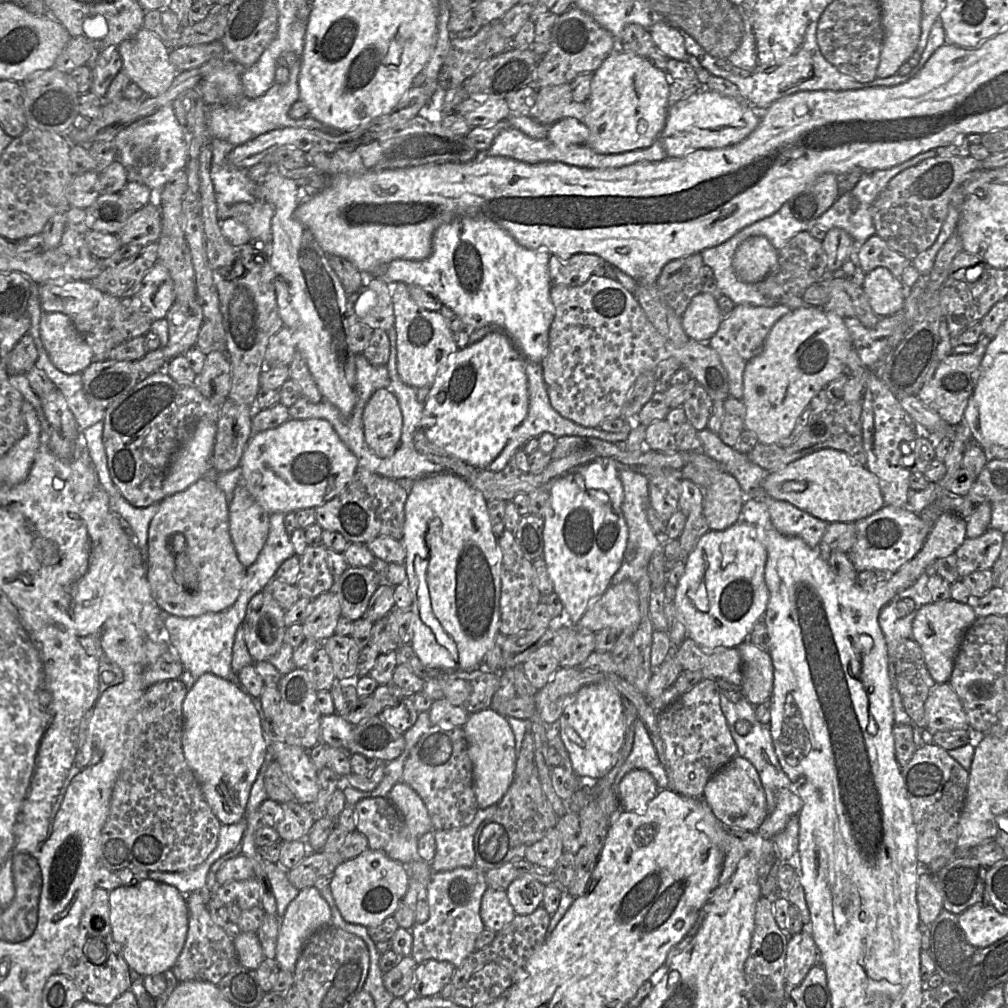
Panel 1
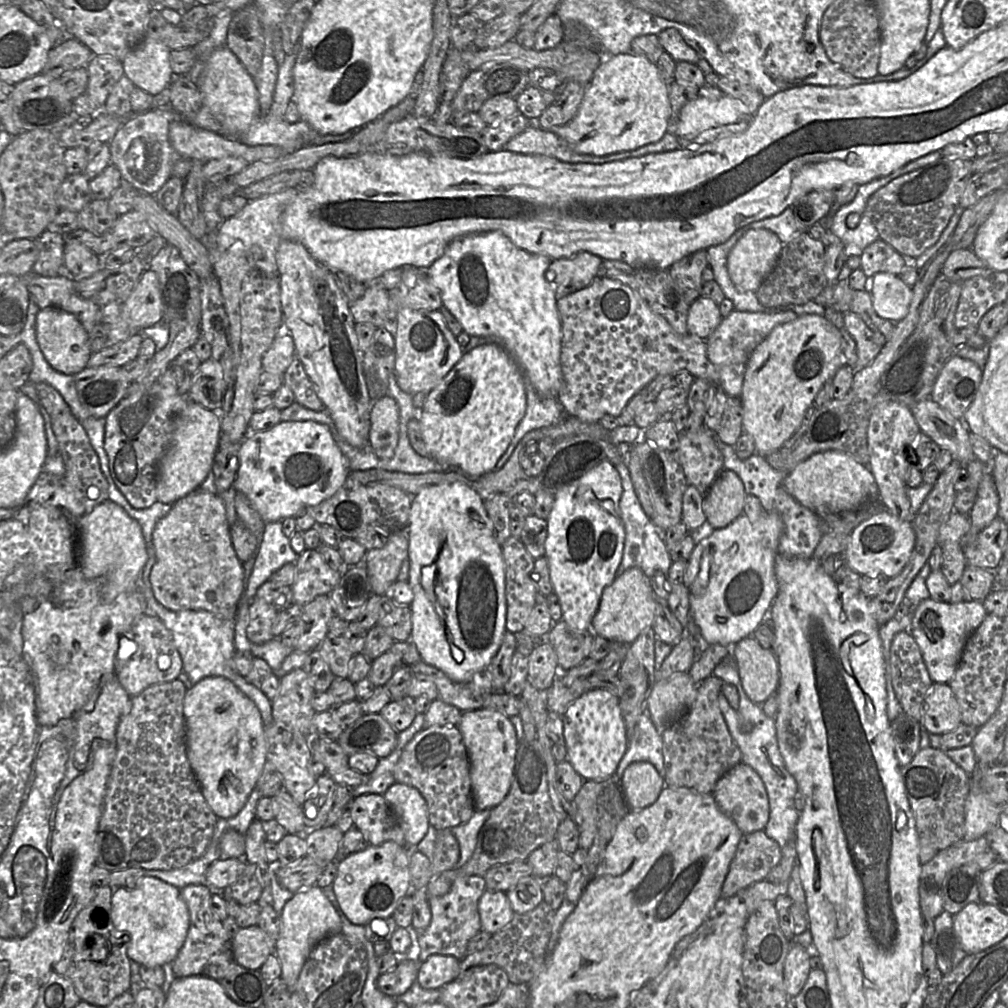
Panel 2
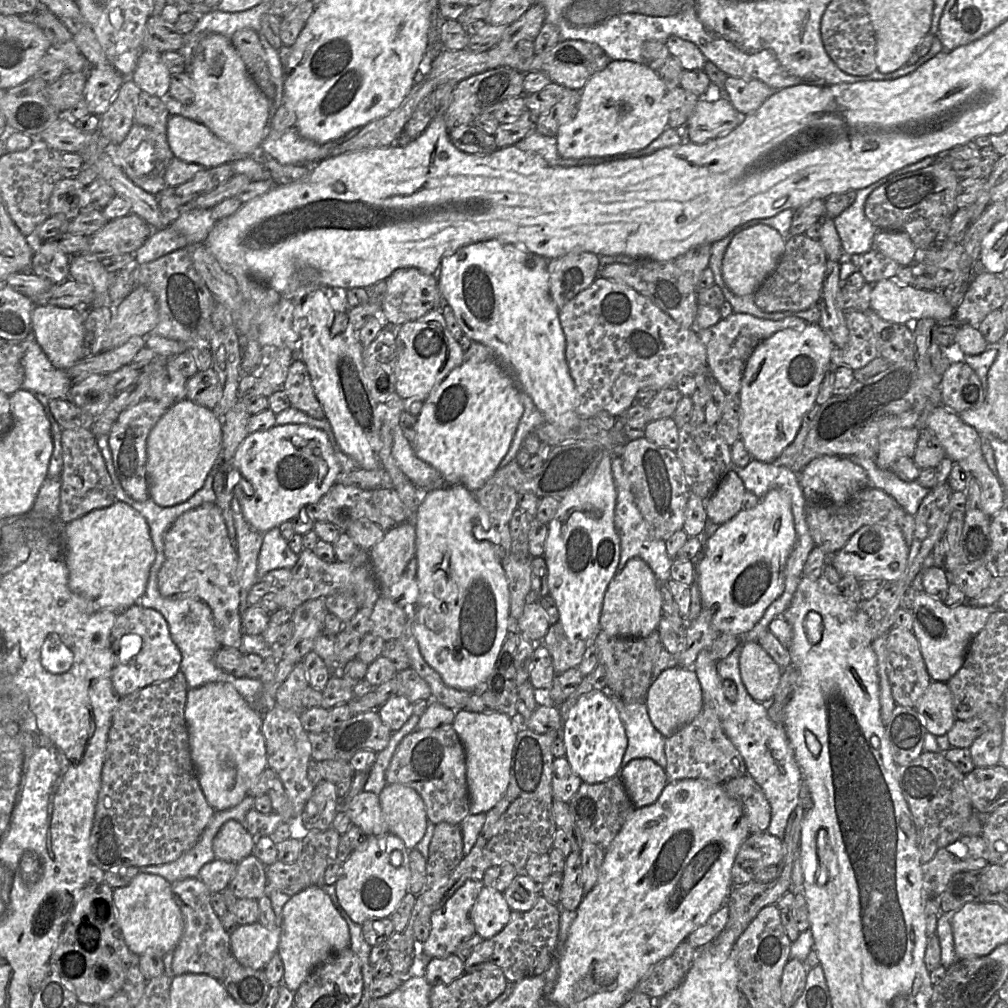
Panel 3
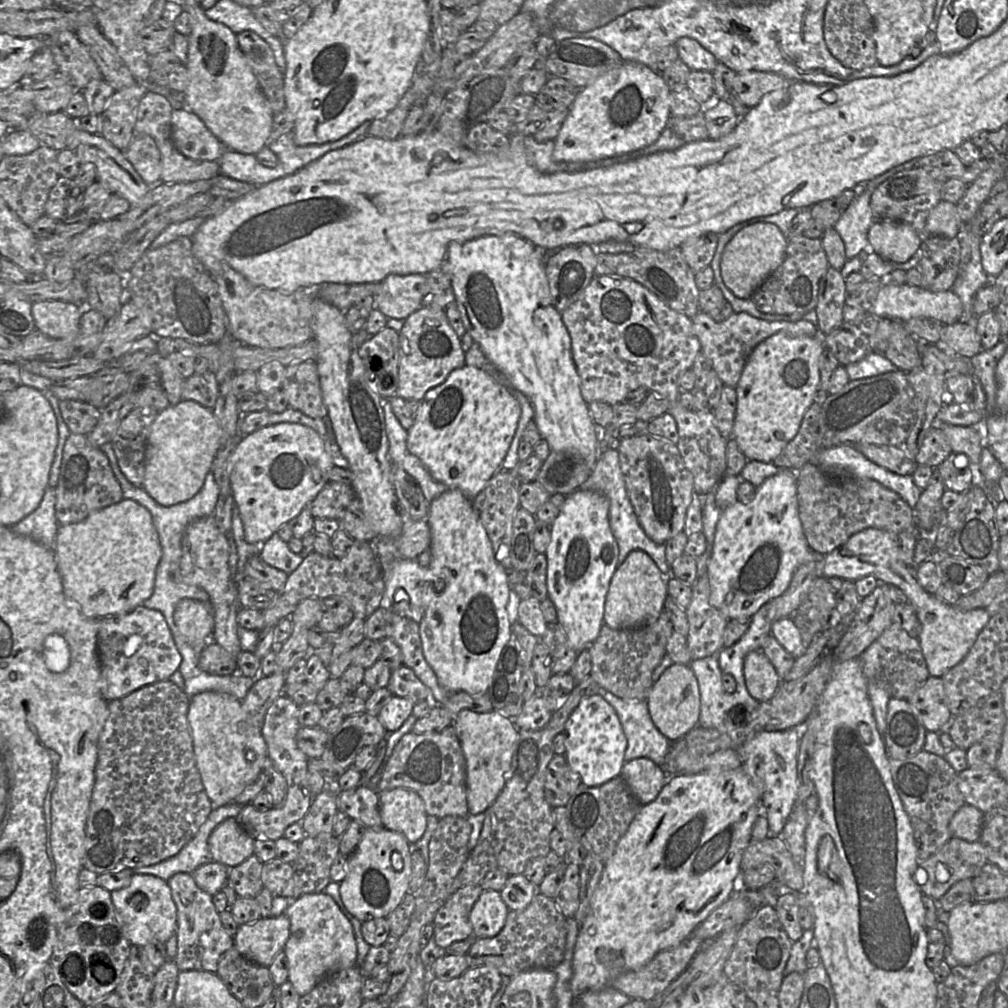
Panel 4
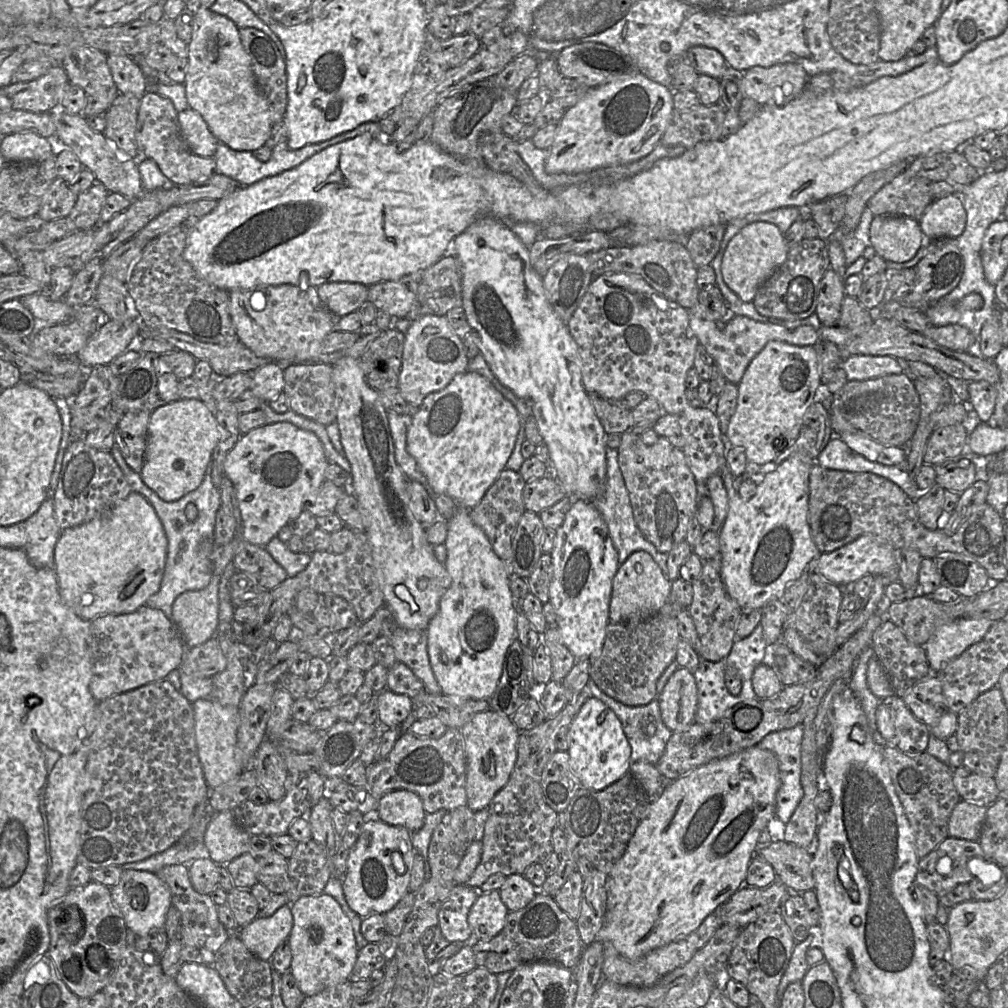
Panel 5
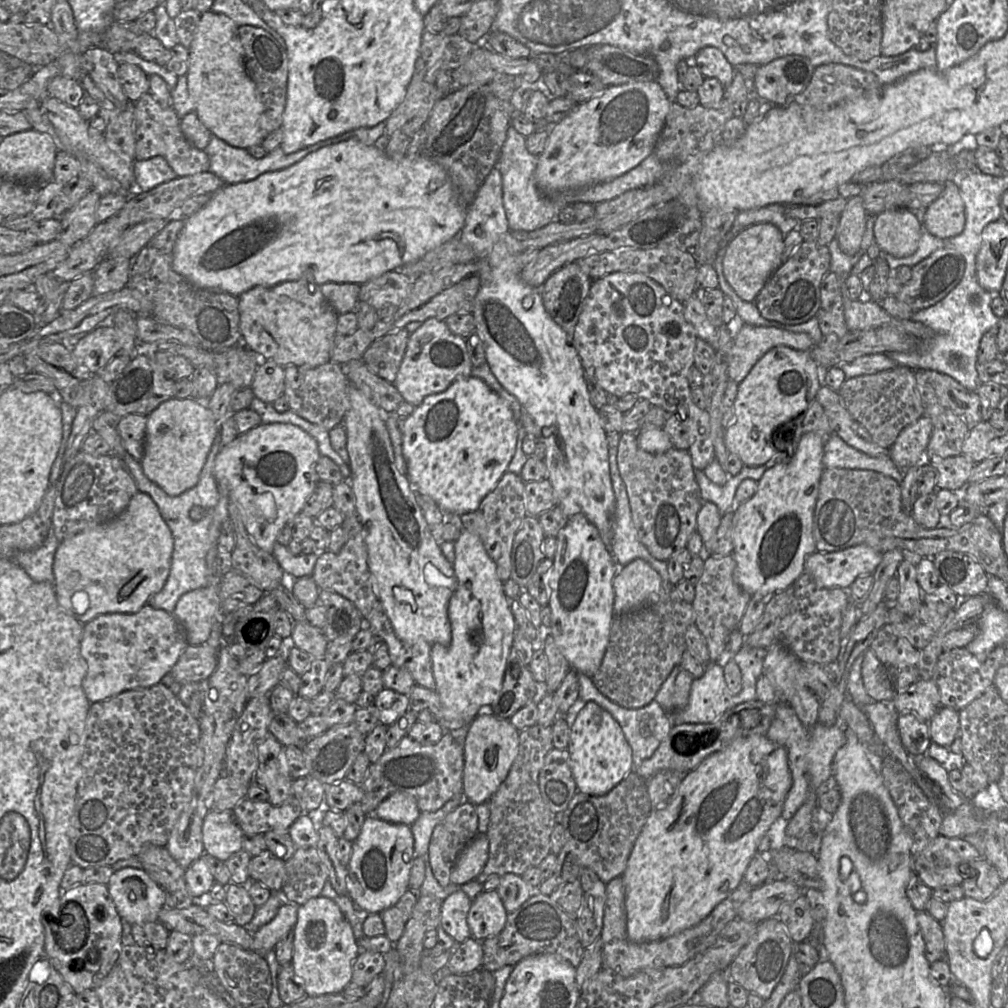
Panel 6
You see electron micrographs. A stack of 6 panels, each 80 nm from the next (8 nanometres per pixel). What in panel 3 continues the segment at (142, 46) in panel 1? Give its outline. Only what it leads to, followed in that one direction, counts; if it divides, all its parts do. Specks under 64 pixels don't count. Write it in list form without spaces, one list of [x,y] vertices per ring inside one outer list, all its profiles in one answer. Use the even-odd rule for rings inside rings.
[[[144,49],[130,79],[143,92],[161,98],[168,94],[170,75],[161,53]]]

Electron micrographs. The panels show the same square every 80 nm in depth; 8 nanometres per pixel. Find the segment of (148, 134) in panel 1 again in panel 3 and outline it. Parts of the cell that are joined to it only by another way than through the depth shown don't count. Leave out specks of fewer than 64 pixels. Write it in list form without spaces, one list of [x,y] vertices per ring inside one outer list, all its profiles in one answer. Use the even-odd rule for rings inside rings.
[[[134,123],[126,138],[118,145],[110,145],[113,162],[128,178],[146,192],[158,195],[167,185],[165,172],[174,156],[167,141],[167,128],[154,128]]]

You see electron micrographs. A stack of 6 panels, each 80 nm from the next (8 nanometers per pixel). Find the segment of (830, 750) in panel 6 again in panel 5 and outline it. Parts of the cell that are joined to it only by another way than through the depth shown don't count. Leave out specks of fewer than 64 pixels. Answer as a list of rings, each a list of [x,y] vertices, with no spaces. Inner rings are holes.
[[[798,724],[766,735],[757,746],[771,751],[778,760],[780,787],[776,795],[775,818],[786,824],[803,797],[801,745],[803,726]]]

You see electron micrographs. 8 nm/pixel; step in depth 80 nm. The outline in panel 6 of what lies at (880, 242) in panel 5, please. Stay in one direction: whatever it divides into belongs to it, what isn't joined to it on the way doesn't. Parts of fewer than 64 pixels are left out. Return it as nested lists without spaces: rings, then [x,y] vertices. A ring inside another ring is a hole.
[[[888,209],[875,217],[873,232],[874,242],[881,253],[904,258],[918,249],[922,234],[921,221],[909,209]]]

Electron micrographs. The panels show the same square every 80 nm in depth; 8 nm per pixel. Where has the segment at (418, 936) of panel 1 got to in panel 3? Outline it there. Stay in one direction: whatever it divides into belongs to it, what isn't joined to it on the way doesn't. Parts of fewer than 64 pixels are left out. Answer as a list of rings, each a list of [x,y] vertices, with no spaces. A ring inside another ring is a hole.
[[[468,880],[430,917],[431,930],[428,939],[422,943],[423,953],[432,958],[446,957],[455,954],[461,943],[476,934],[470,912],[480,891],[484,887],[482,881]]]

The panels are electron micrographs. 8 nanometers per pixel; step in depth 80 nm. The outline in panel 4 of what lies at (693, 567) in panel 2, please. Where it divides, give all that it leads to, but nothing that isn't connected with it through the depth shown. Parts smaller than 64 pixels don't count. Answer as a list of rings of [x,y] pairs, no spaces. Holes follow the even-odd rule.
[[[781,469],[766,478],[753,499],[743,504],[739,500],[722,511],[716,525],[713,549],[707,563],[711,593],[709,602],[729,621],[752,616],[769,600],[780,596],[790,585],[800,565],[822,560],[821,553],[812,550],[806,540],[798,512],[796,470]]]

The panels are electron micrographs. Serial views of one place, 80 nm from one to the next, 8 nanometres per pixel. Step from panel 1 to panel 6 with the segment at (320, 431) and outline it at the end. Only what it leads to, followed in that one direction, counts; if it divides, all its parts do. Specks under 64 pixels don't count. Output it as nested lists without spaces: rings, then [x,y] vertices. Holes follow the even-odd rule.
[[[290,423],[260,424],[238,435],[216,456],[213,476],[227,490],[248,534],[262,550],[272,554],[279,532],[301,513],[320,481],[316,465],[321,456],[317,441]]]

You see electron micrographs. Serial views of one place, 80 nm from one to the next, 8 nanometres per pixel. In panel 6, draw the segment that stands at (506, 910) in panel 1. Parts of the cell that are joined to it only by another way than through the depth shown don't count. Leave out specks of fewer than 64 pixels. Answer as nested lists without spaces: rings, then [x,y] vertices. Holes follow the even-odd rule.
[[[497,890],[481,892],[472,901],[467,915],[472,937],[478,941],[495,937],[504,929],[507,916]]]

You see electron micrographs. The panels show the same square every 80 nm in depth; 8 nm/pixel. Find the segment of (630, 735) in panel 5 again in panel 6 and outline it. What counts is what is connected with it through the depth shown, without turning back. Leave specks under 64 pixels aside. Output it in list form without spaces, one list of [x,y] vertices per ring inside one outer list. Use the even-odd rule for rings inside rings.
[[[578,673],[578,683],[578,705],[584,705],[587,702],[593,701],[607,710],[619,723],[627,742],[632,748],[633,768],[640,766],[644,760],[650,758],[669,734],[673,726],[672,722],[656,699],[653,699],[648,705],[641,708],[625,708],[604,696],[597,689],[591,677]]]

